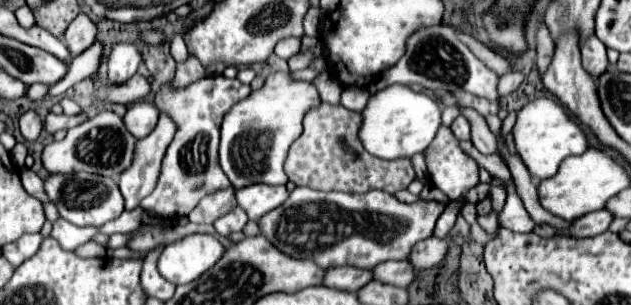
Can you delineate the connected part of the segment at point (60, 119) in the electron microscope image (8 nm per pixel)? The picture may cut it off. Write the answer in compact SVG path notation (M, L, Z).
M49 113L47 119L45 119L45 129L49 133L55 133L59 129L71 129L75 125L79 125L81 121L85 121L85 115L75 115L75 117L67 117L67 115L55 115L55 113Z

